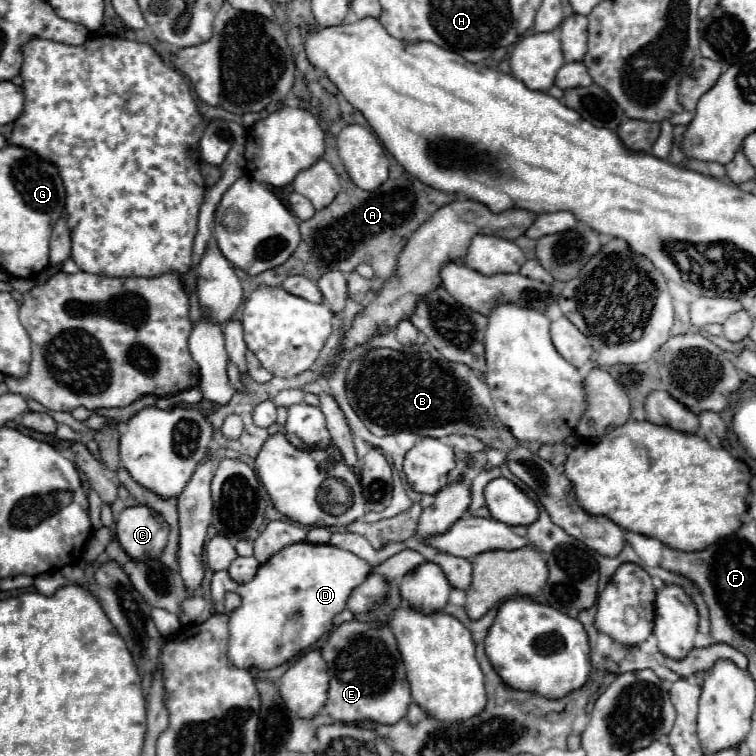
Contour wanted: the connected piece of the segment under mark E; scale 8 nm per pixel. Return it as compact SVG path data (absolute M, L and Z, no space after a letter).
M357 620L345 622L331 632L321 654L327 662L327 670L331 676L329 700L325 704L325 712L331 718L345 722L345 724L375 722L375 724L389 726L389 724L395 724L407 716L407 708L411 704L411 692L409 692L409 686L405 682L405 668L401 662L401 654L397 650L395 636L393 636L389 626L377 626L373 622L357 622Z

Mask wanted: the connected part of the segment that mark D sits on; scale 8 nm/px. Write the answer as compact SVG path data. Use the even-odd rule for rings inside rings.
M291 544L271 556L265 564L259 566L259 572L255 578L247 584L237 584L229 578L227 572L215 572L211 578L211 600L215 604L217 614L225 612L223 608L223 596L225 592L233 590L241 594L243 604L229 616L229 660L237 668L257 668L257 670L271 670L277 668L291 658L295 658L301 650L313 646L323 634L329 634L333 630L333 618L347 608L347 600L351 592L367 580L371 574L371 566L355 556L353 552L335 548L331 544Z

